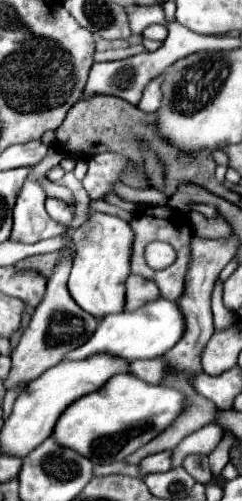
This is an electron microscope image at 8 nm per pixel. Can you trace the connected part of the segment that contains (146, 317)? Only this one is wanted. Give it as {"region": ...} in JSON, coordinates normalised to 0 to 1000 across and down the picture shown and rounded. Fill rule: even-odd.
{"region":[[[657,593],[649,601],[624,601],[616,609],[591,609],[566,621],[426,633],[409,641],[401,661],[376,669],[376,677],[351,689],[277,705],[269,721],[326,721],[401,705],[500,713],[517,725],[574,721],[574,717],[640,717],[682,709],[748,677],[756,657],[764,657],[764,641],[748,633],[748,621],[731,617],[731,605]]]}

